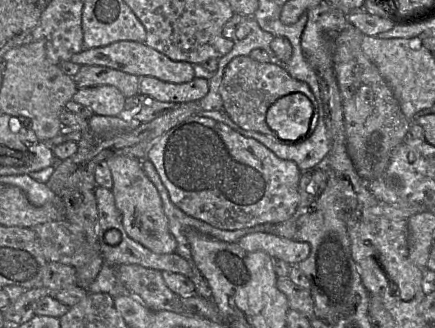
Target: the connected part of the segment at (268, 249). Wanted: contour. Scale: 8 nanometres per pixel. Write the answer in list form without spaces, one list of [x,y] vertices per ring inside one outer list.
[[[268,232],[249,233],[237,244],[248,252],[264,251],[273,259],[280,259],[290,265],[305,260],[310,253],[310,245],[304,241],[283,238]]]

